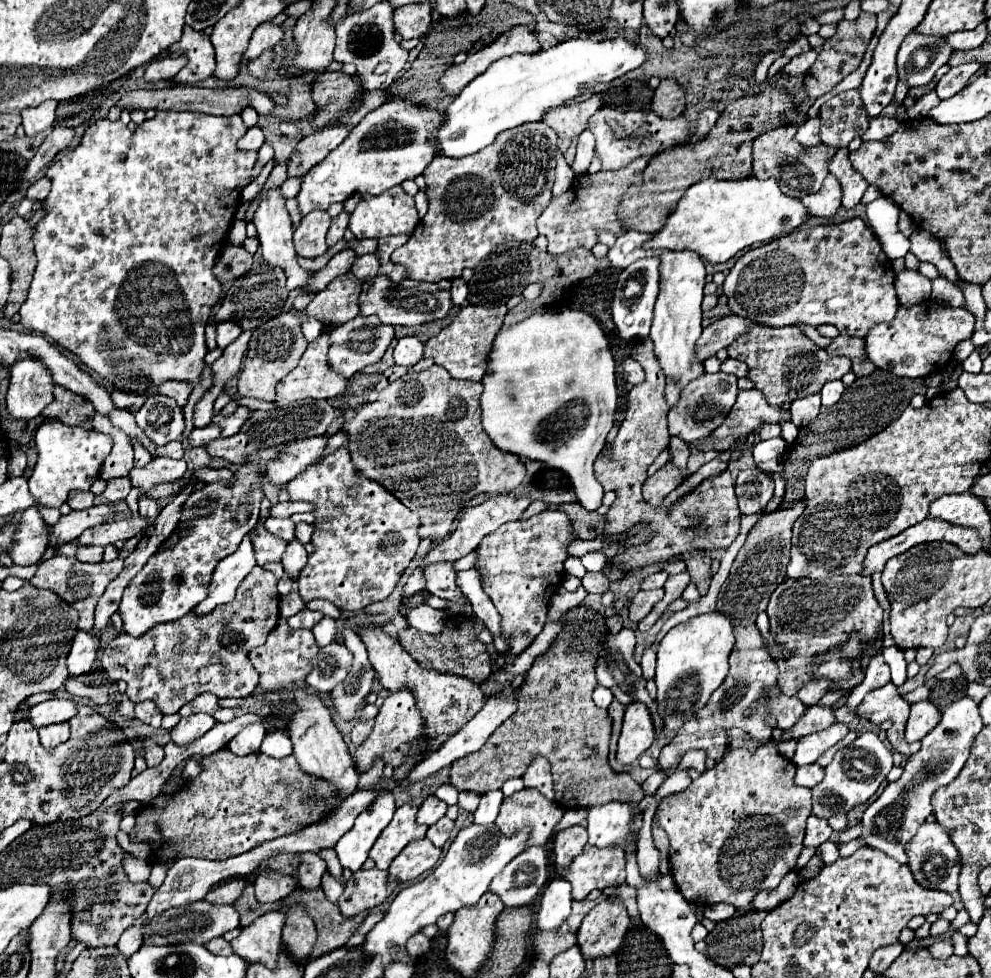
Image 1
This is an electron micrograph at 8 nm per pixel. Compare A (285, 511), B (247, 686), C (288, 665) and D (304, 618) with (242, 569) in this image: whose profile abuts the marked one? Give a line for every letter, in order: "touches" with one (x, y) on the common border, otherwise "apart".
A: apart
B: touches (226, 602)
C: apart
D: apart

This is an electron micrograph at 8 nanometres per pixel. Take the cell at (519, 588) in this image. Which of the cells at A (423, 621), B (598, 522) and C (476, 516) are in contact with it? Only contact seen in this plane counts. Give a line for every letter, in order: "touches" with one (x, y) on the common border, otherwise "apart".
A: apart
B: touches (571, 521)
C: touches (495, 530)

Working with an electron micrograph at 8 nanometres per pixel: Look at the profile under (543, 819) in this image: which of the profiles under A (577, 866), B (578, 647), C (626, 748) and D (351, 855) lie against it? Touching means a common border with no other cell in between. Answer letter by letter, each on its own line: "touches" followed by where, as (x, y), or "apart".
A: apart
B: touches (559, 805)
C: apart
D: apart

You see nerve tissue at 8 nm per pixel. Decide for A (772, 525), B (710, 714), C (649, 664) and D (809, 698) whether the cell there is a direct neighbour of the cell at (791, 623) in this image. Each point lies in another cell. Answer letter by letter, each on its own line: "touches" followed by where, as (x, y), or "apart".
A: touches (773, 592)
B: touches (777, 683)
C: apart
D: touches (816, 678)

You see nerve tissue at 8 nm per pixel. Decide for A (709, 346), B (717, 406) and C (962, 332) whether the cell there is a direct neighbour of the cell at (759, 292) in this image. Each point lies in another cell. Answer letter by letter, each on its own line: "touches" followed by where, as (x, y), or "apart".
A: touches (743, 316)
B: apart
C: touches (882, 322)

